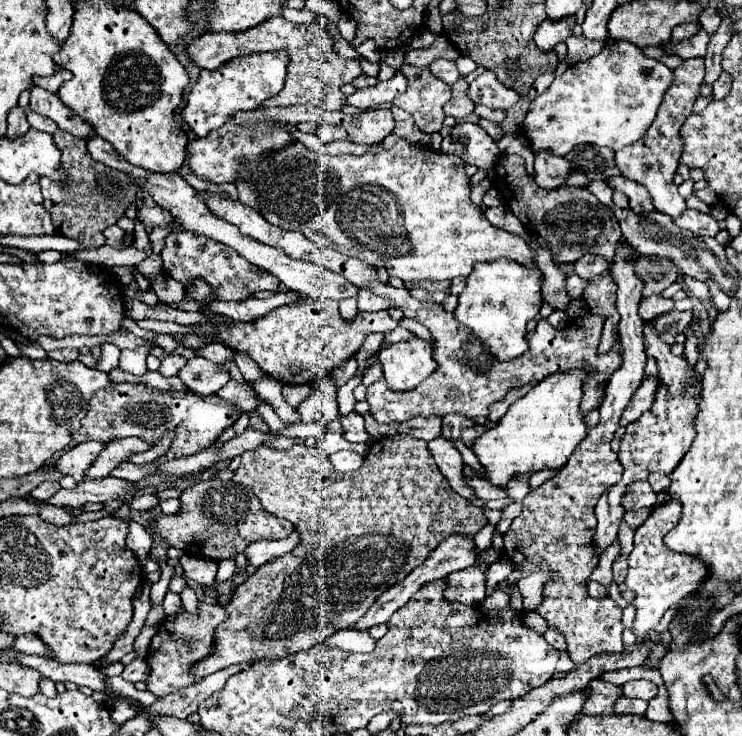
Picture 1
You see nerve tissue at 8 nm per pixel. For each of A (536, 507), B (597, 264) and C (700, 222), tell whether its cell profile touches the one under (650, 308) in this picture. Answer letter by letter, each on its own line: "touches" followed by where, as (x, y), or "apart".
A: touches (638, 311)
B: apart
C: apart

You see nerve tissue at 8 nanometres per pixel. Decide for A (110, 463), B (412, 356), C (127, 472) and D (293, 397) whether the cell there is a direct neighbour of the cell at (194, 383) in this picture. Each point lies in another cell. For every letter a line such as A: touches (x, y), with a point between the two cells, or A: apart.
A: apart
B: apart
C: apart
D: apart

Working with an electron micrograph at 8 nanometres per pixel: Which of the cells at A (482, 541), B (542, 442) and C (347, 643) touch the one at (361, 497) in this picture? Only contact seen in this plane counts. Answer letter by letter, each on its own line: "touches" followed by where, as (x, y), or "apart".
A: touches (479, 530)
B: apart
C: touches (332, 633)

